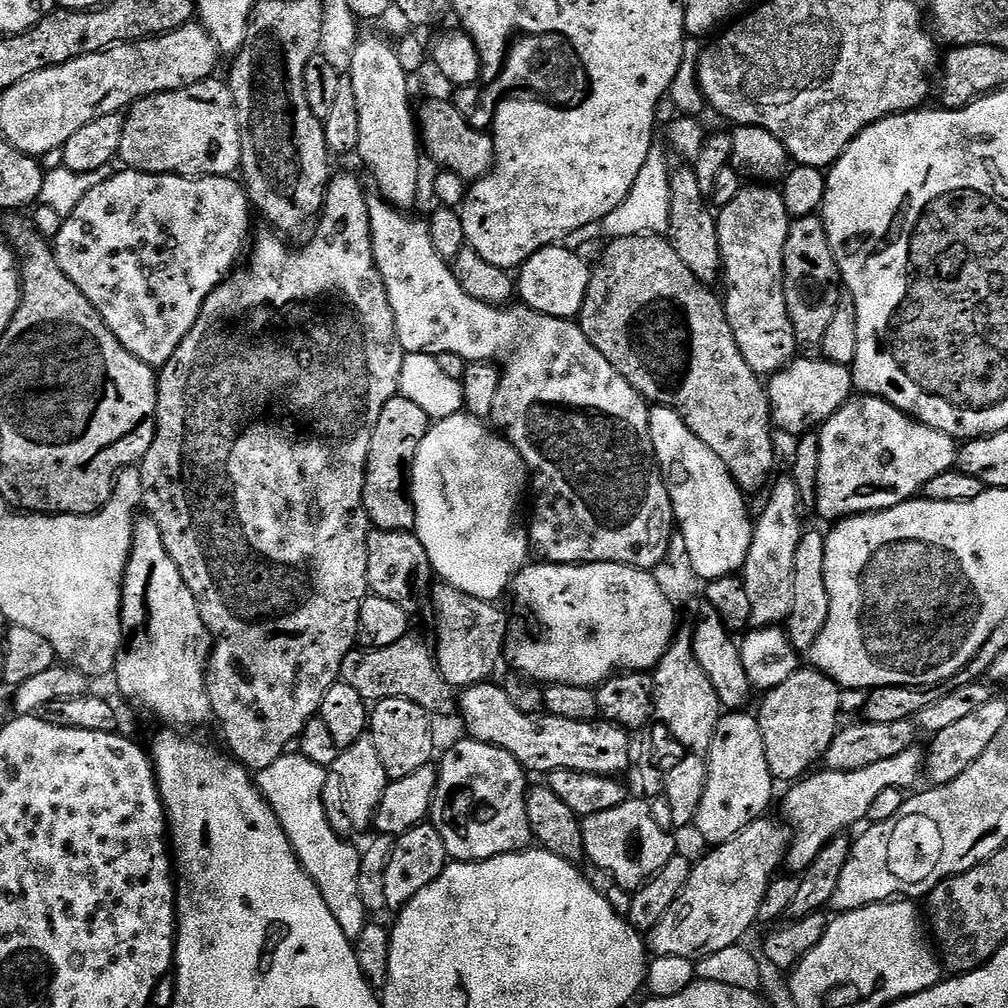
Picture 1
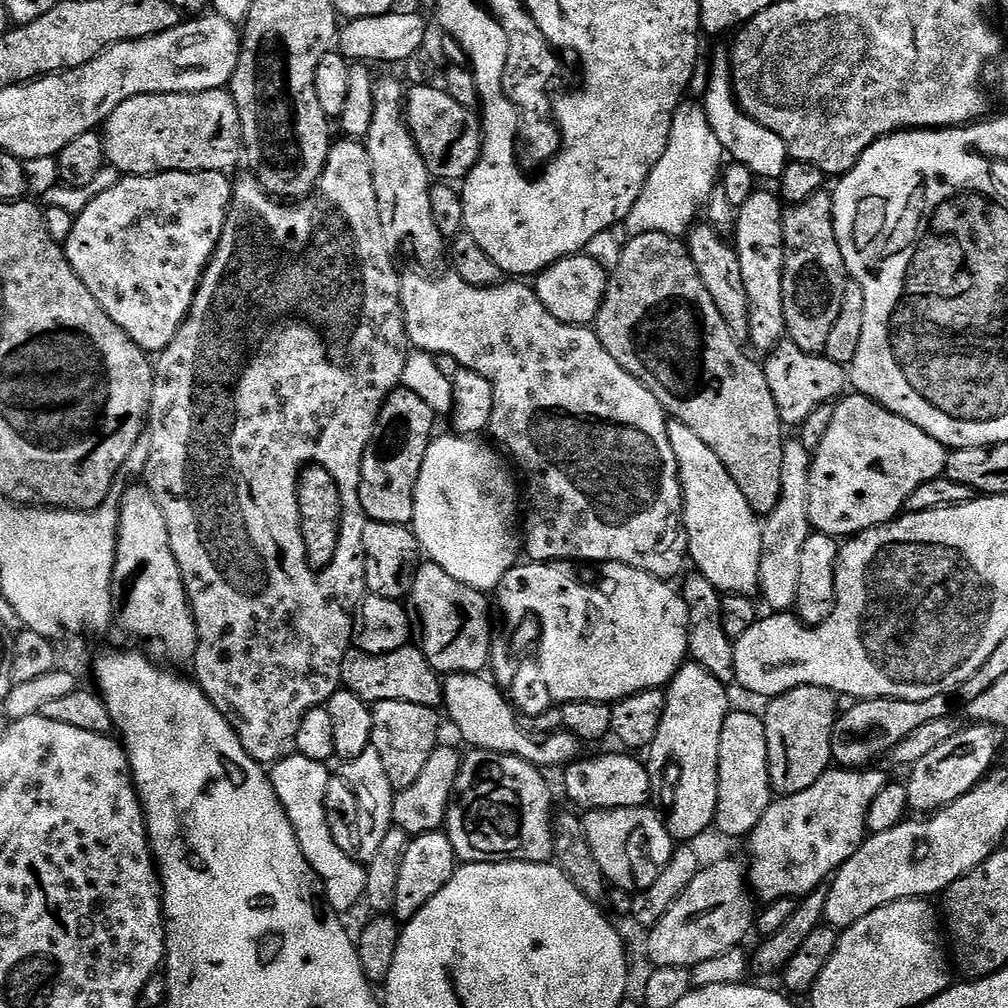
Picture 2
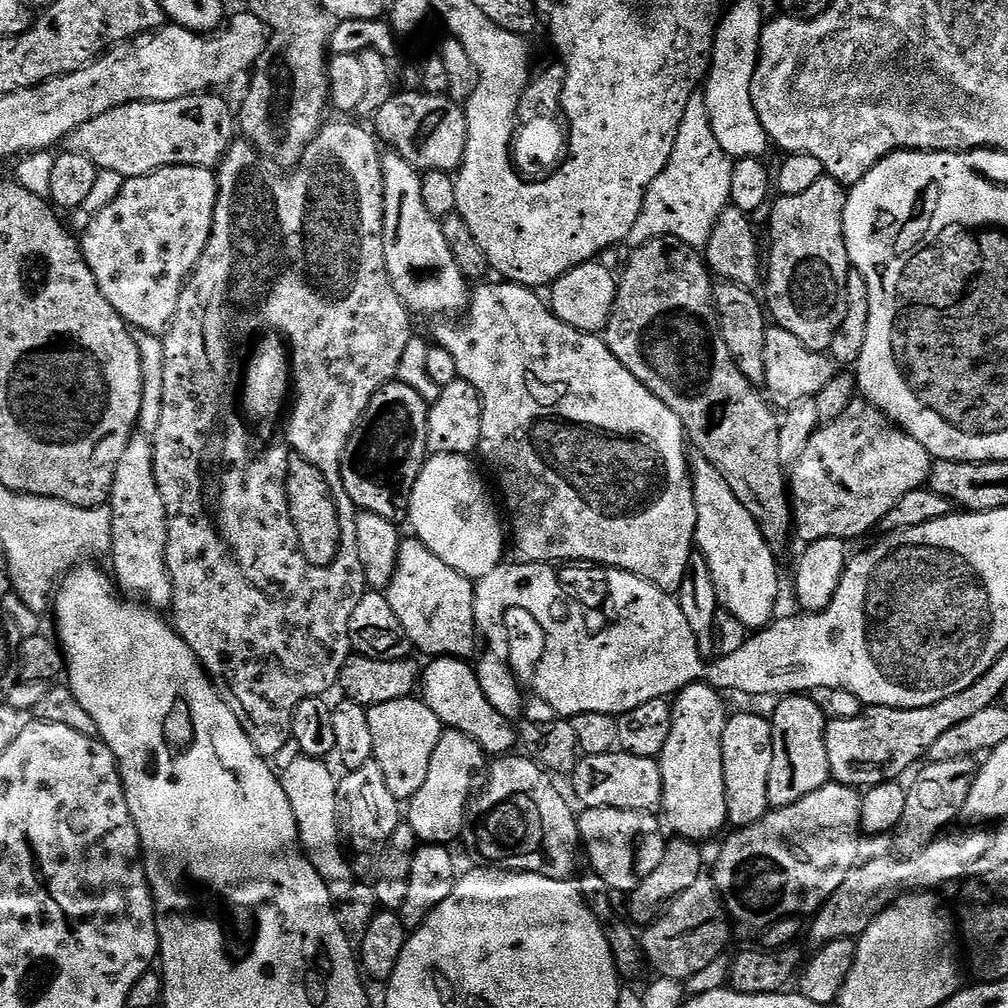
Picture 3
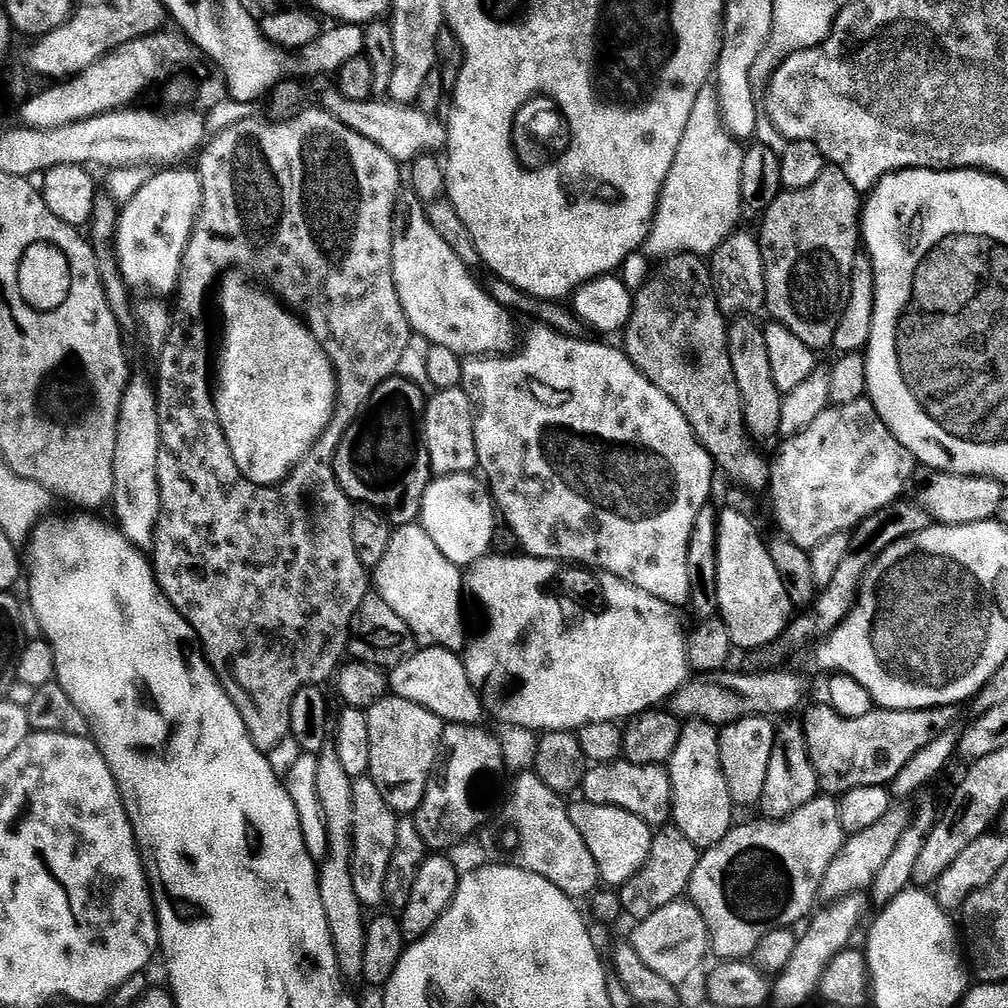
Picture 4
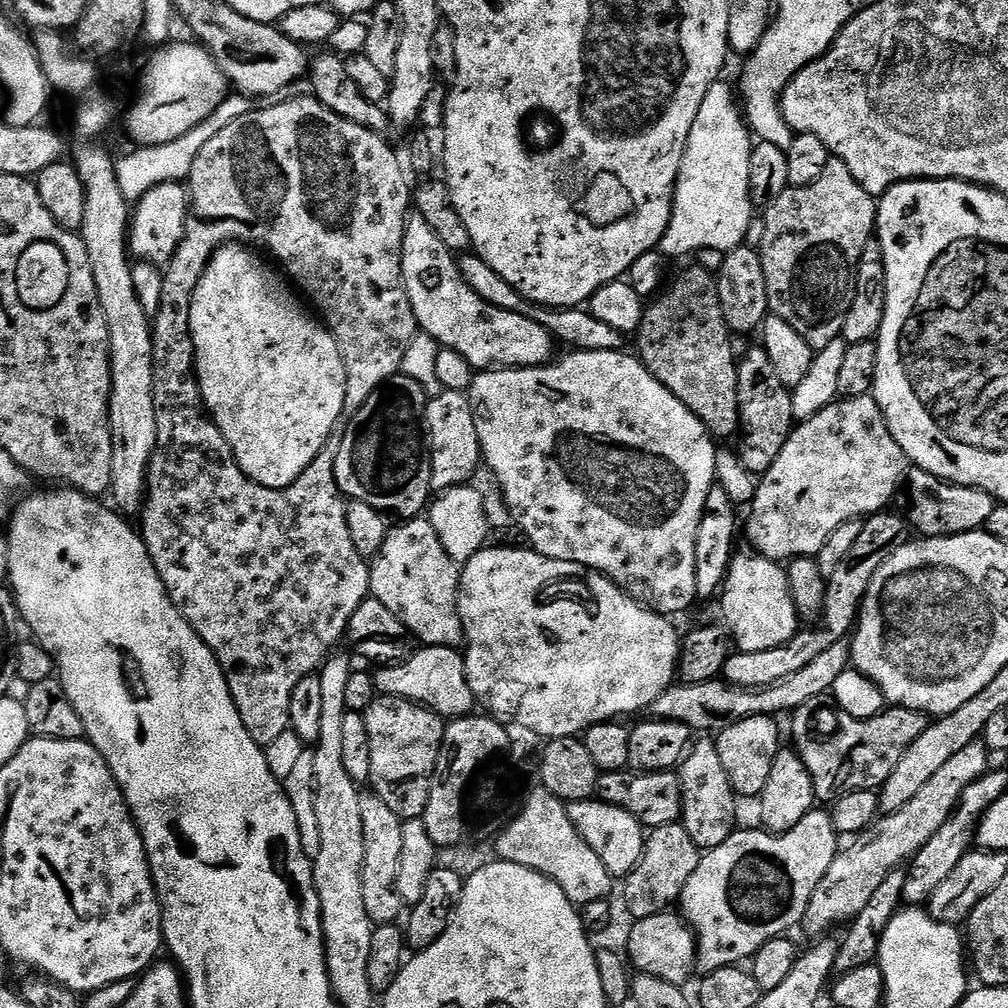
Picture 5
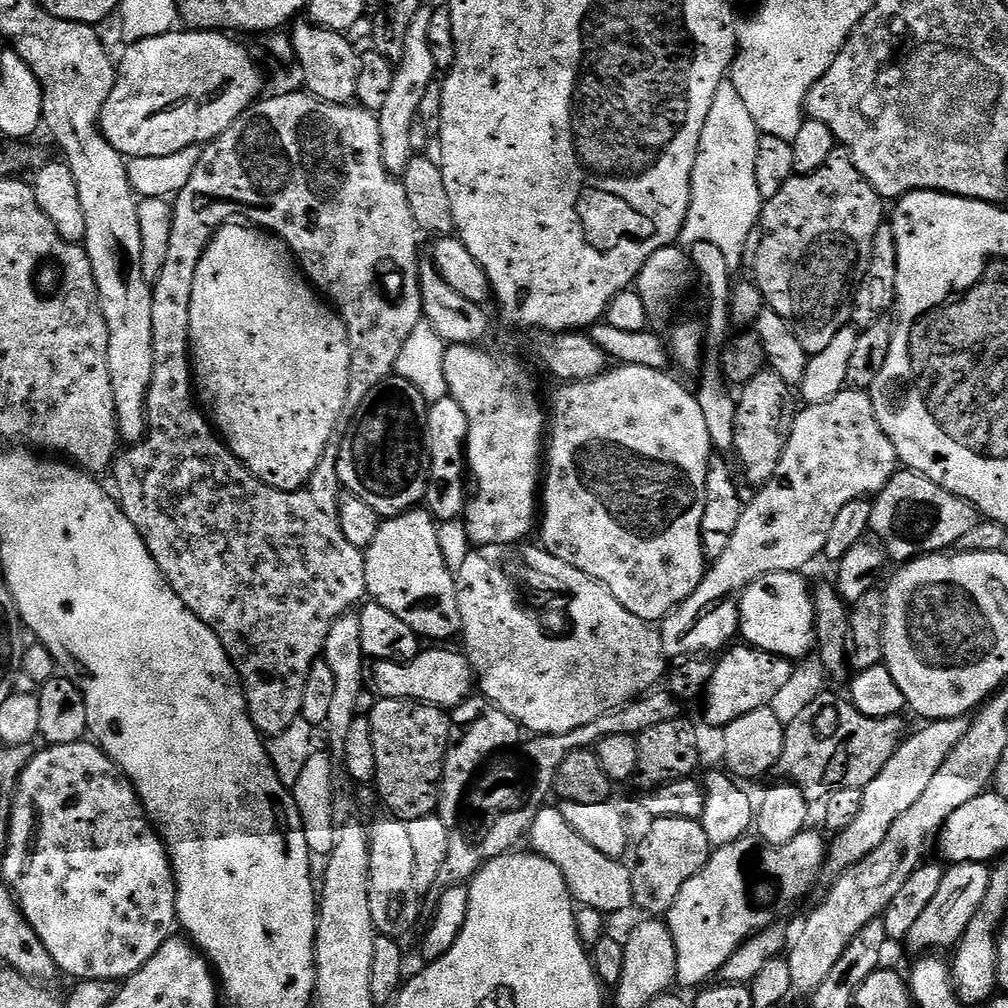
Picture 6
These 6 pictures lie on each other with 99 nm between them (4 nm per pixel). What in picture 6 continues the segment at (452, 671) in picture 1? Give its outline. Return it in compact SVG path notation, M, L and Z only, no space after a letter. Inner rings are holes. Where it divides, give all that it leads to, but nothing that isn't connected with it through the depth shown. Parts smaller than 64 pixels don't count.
M417 506L400 516L387 517L364 552L364 561L367 595L410 626L417 636L432 640L428 642L448 642L444 640L461 635L456 578L446 566L446 558L442 558L438 522L431 512Z

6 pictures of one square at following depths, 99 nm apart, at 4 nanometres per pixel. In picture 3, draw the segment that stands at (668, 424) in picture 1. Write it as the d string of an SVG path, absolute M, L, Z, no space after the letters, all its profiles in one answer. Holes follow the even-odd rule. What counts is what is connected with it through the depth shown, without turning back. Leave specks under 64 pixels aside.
M693 455L690 471L698 510L694 544L710 566L720 608L734 614L734 618L738 618L738 622L742 622L742 626L749 630L766 628L777 615L776 599L780 596L777 553L766 542L766 538L762 538L762 530L758 530L758 522L750 518L750 510L746 510L746 506L734 498L726 478L718 474L707 458Z

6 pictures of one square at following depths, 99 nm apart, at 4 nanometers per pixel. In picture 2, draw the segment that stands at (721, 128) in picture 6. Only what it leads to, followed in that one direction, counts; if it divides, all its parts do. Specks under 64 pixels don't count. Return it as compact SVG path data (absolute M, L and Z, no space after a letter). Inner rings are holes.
M691 98L685 99L674 110L666 150L662 158L658 158L654 170L650 170L642 194L638 194L638 200L624 219L623 231L628 231L629 237L651 232L683 237L697 223L708 196L718 187L725 163L724 147L718 142L714 130L710 130L710 118L703 103L696 101L695 104Z

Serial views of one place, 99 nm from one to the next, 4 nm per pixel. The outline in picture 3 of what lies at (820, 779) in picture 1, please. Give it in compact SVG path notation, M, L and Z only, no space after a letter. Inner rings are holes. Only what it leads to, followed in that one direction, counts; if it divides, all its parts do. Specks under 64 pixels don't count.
M829 782L814 790L814 794L806 794L806 798L785 808L772 808L758 822L733 831L733 836L720 848L716 869L710 873L724 901L727 919L735 927L737 924L740 928L765 930L785 917L808 918L819 912L820 905L835 894L861 859L860 840L856 837L861 831L861 797L857 789Z

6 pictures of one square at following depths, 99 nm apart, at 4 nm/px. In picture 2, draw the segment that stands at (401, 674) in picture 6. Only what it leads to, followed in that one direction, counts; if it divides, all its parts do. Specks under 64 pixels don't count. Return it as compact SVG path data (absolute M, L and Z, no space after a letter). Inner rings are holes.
M454 672L451 673L451 675L449 675L447 679L443 681L443 685L444 685L444 699L442 701L443 711L446 713L446 716L447 716L446 711L448 711L448 716L450 719L452 719L453 726L456 727L458 731L460 731L460 736L462 739L465 740L466 743L469 744L467 746L469 749L479 750L482 752L497 752L498 754L506 754L507 756L517 756L518 758L522 758L526 762L530 762L531 764L536 765L536 767L541 770L549 770L548 768L556 768L556 767L558 767L557 769L559 769L561 766L567 766L571 764L573 760L577 759L577 757L581 755L580 752L580 748L582 748L581 741L577 740L576 737L571 736L569 732L565 732L563 730L557 730L554 732L550 732L547 735L528 735L524 733L522 730L520 730L518 728L518 722L517 722L518 713L515 710L515 708L513 708L512 701L509 700L509 697L505 695L505 693L501 691L501 689L497 687L497 685L493 683L493 681L489 679L487 675L477 674L474 672Z

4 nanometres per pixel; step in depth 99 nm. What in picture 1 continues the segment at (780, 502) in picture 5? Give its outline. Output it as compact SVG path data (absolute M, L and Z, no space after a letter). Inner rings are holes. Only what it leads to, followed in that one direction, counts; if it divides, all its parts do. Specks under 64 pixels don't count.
M853 395L852 399L847 400L825 424L820 425L818 435L820 438L820 461L818 462L818 482L816 483L814 508L815 511L820 511L826 519L832 520L831 522L847 520L849 516L865 516L868 512L885 512L887 508L893 508L902 502L919 497L924 491L926 482L930 482L930 478L938 478L938 474L951 472L958 464L957 441L953 440L951 436L934 430L930 426L921 424L918 420L913 420L911 416L907 416L902 410L898 410L890 402L886 402L877 396Z

